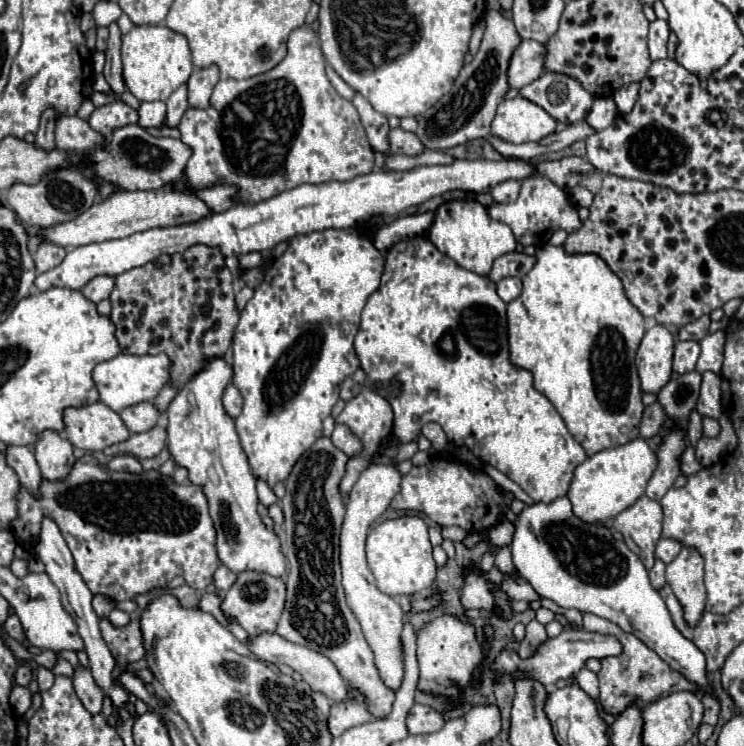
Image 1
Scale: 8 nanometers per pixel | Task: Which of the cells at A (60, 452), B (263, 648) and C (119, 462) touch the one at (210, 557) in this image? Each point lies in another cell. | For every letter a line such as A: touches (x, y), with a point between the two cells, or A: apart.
A: touches (62, 479)
B: apart
C: touches (122, 471)

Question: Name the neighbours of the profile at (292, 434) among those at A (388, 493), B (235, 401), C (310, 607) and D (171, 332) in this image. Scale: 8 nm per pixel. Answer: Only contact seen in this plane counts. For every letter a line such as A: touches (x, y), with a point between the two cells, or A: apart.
A: apart
B: touches (242, 398)
C: touches (301, 455)
D: touches (233, 332)

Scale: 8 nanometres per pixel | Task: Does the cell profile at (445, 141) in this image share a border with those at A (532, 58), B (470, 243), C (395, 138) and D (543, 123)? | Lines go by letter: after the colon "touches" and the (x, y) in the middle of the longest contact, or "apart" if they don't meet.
A: touches (509, 64)
B: apart
C: touches (419, 140)
D: touches (493, 117)

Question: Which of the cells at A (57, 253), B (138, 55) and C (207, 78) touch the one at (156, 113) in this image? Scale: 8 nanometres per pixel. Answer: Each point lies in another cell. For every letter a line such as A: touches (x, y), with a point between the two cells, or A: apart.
A: apart
B: touches (152, 100)
C: apart

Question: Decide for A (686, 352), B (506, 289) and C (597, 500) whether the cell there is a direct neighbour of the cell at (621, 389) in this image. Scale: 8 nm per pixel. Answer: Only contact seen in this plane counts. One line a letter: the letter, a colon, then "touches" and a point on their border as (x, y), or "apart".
A: apart
B: touches (519, 294)
C: touches (612, 447)

